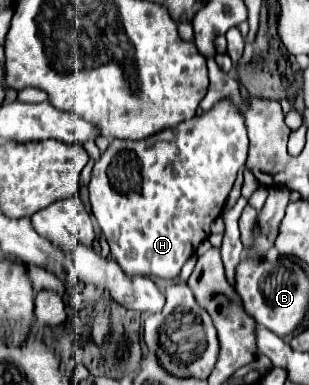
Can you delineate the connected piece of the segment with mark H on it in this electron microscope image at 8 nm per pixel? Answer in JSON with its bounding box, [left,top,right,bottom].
[88,101,248,279]

